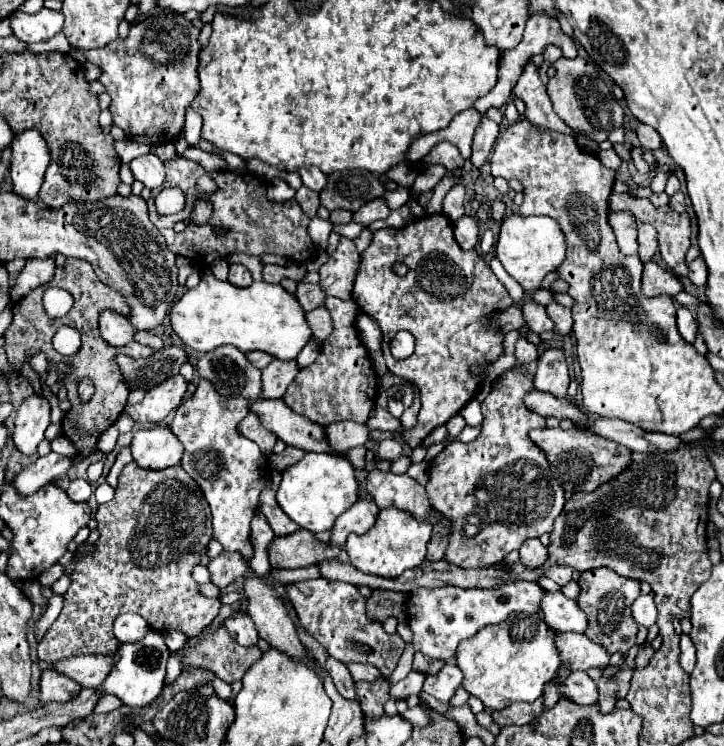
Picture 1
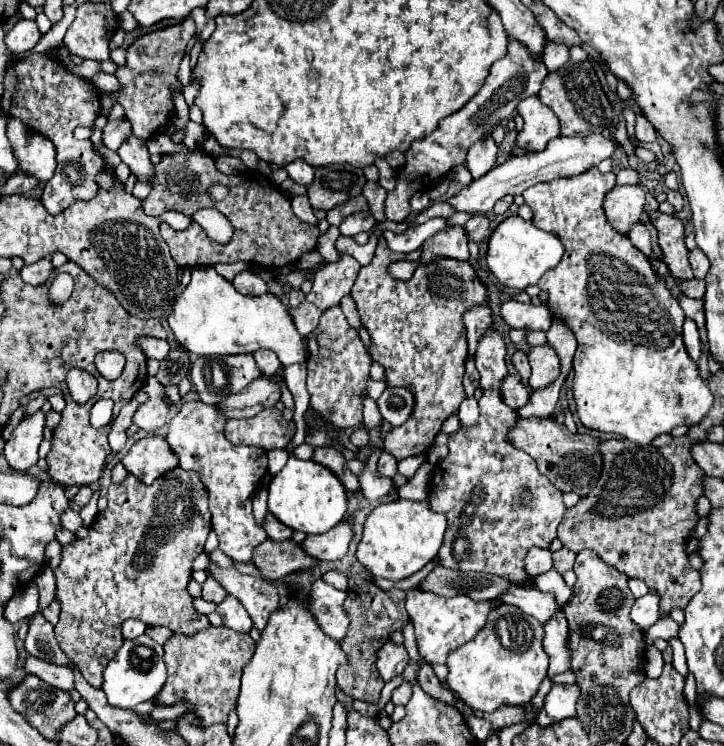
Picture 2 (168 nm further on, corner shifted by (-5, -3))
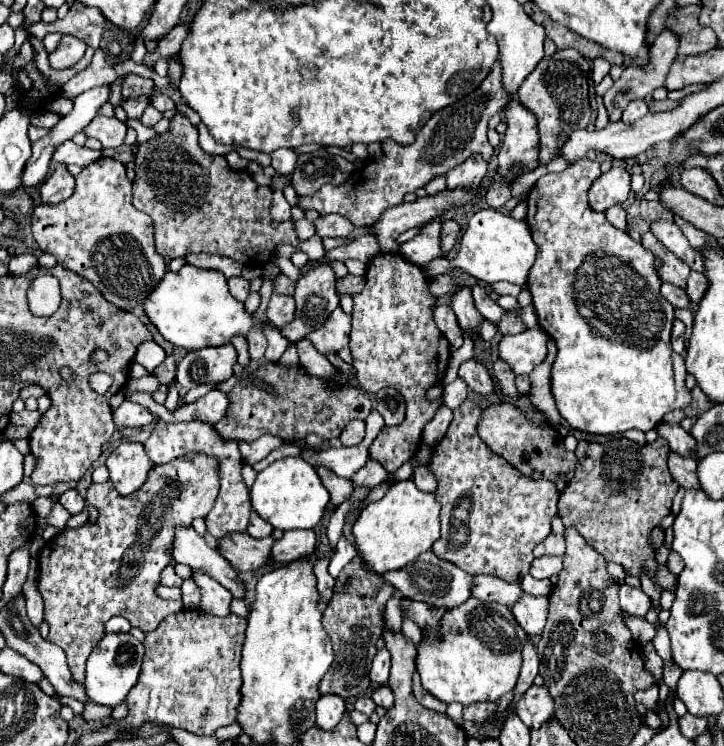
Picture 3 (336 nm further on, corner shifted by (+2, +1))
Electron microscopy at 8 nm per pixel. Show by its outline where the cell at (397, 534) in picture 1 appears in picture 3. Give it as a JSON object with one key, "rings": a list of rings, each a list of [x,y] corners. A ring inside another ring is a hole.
{"rings":[[[412,479],[396,481],[382,499],[370,503],[356,519],[352,531],[356,537],[356,547],[364,555],[368,567],[374,573],[386,573],[402,569],[406,563],[414,561],[420,553],[430,551],[432,543],[440,539],[440,505],[434,493],[420,491]]]}

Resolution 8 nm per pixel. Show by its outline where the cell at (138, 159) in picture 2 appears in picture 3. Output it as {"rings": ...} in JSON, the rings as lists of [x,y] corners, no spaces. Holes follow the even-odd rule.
{"rings":[[[96,115],[92,123],[84,129],[86,137],[94,137],[102,143],[102,149],[116,149],[126,137],[126,125],[116,117]]]}

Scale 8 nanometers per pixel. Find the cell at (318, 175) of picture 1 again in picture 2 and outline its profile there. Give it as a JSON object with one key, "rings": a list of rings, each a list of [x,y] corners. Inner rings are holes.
{"rings":[[[293,161],[293,163],[287,165],[285,169],[287,169],[289,177],[291,177],[295,183],[305,185],[305,187],[309,187],[311,181],[315,179],[315,169],[313,169],[311,165],[307,165],[305,161]]]}

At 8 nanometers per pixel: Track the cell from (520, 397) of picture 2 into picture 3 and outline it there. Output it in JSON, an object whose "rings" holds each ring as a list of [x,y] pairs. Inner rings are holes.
{"rings":[[[474,359],[464,361],[458,369],[458,375],[468,383],[470,389],[474,389],[480,395],[490,395],[494,391],[494,379],[486,371],[486,367]]]}

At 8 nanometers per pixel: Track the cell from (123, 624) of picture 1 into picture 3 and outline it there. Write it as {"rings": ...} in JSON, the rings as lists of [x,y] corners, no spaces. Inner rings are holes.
{"rings":[[[112,617],[106,625],[106,633],[128,633],[130,623],[124,617]]]}

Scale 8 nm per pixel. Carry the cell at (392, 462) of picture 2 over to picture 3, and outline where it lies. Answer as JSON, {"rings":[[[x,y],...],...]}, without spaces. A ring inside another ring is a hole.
{"rings":[[[368,461],[368,465],[364,465],[362,469],[358,469],[350,481],[354,487],[376,487],[380,485],[382,481],[386,481],[392,473],[388,473],[386,469],[382,469],[380,463],[374,463],[374,461]]]}

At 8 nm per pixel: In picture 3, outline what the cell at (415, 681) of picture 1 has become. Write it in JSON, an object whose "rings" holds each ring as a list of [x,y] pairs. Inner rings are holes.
{"rings":[[[384,685],[384,687],[376,687],[374,693],[372,693],[372,701],[374,701],[376,705],[384,707],[384,709],[390,709],[394,697],[392,697],[392,691],[388,689],[388,685]]]}

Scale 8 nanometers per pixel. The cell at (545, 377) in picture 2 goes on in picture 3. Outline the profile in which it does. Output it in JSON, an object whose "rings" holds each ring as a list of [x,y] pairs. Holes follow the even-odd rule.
{"rings":[[[540,327],[526,329],[520,335],[504,335],[498,343],[498,357],[510,365],[516,375],[528,375],[544,361],[548,335]]]}

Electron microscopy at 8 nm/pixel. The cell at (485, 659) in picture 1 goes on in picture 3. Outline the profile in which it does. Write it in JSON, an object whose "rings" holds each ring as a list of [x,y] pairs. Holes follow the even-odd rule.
{"rings":[[[468,599],[458,607],[448,609],[440,619],[438,631],[424,631],[418,643],[416,671],[422,687],[444,703],[470,705],[476,701],[498,701],[514,689],[522,665],[520,645],[524,629],[516,625],[510,607]]]}

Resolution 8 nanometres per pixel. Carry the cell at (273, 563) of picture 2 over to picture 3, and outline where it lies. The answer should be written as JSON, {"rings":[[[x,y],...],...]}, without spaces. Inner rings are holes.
{"rings":[[[228,533],[218,541],[218,551],[236,571],[256,571],[270,563],[272,543],[272,537],[252,539],[246,533]]]}

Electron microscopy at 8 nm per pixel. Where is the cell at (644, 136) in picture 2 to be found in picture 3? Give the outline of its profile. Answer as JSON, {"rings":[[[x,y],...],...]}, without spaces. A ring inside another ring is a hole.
{"rings":[[[634,99],[626,105],[626,109],[622,111],[622,121],[624,123],[632,123],[636,121],[638,117],[644,117],[648,113],[648,105],[644,99]]]}

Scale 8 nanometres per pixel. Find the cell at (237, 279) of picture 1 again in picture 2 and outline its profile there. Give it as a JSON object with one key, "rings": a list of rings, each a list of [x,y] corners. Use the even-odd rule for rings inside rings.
{"rings":[[[243,271],[233,279],[233,285],[243,295],[261,295],[267,293],[267,283],[253,271]]]}

